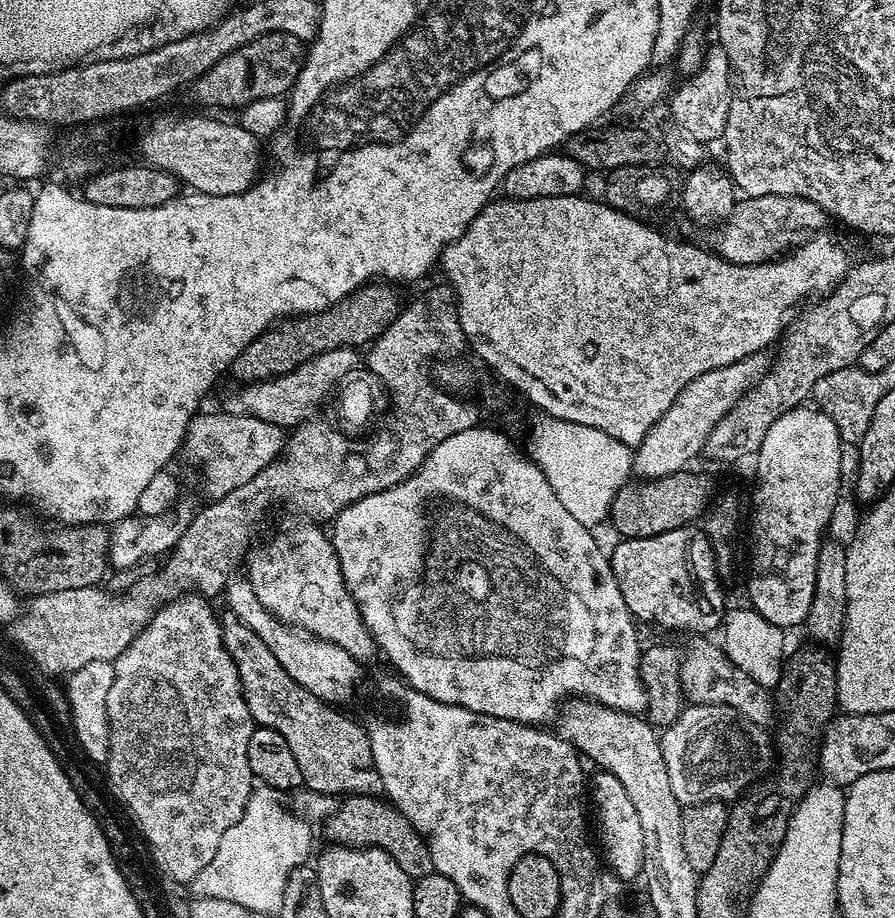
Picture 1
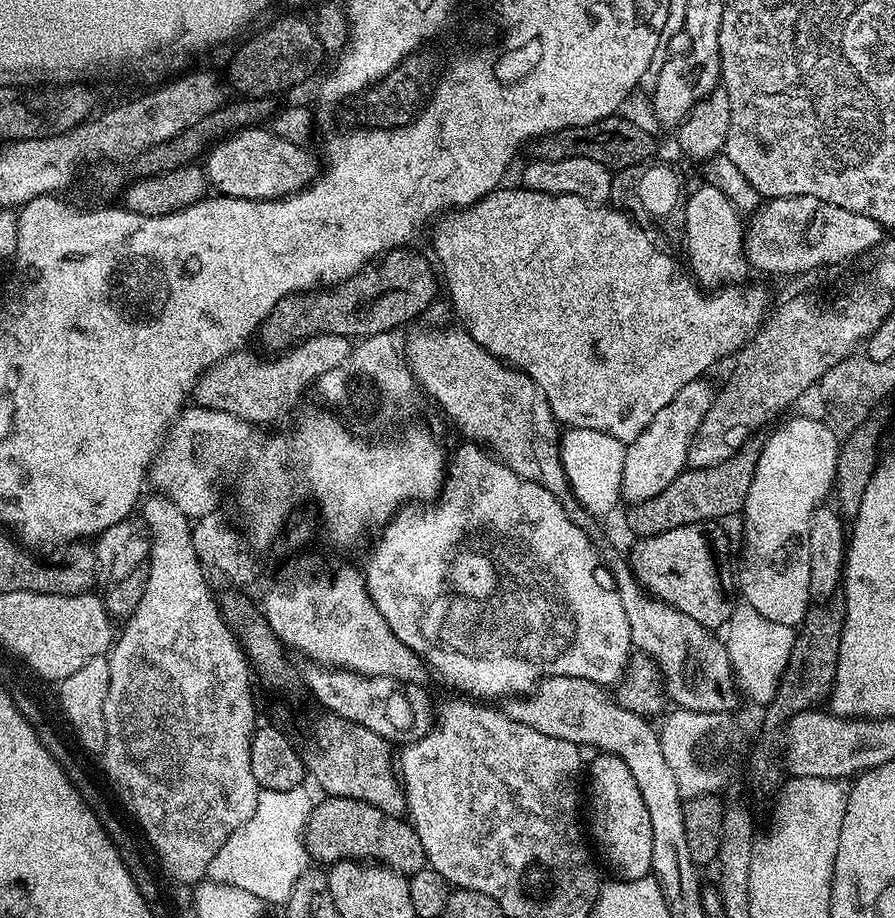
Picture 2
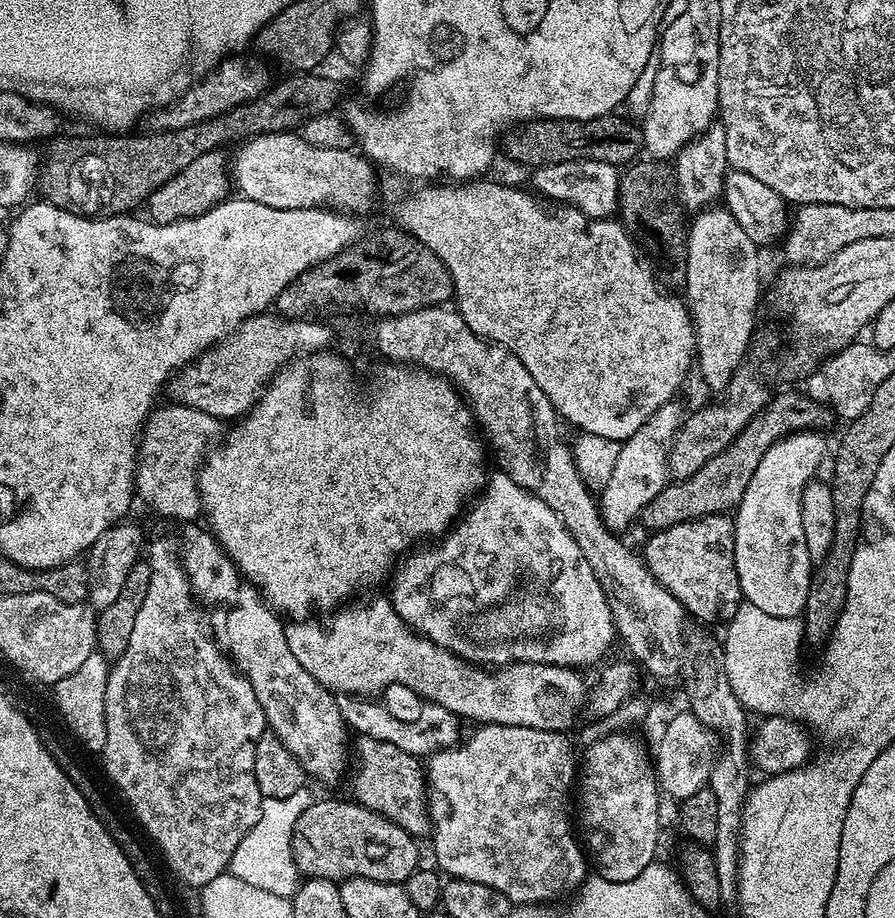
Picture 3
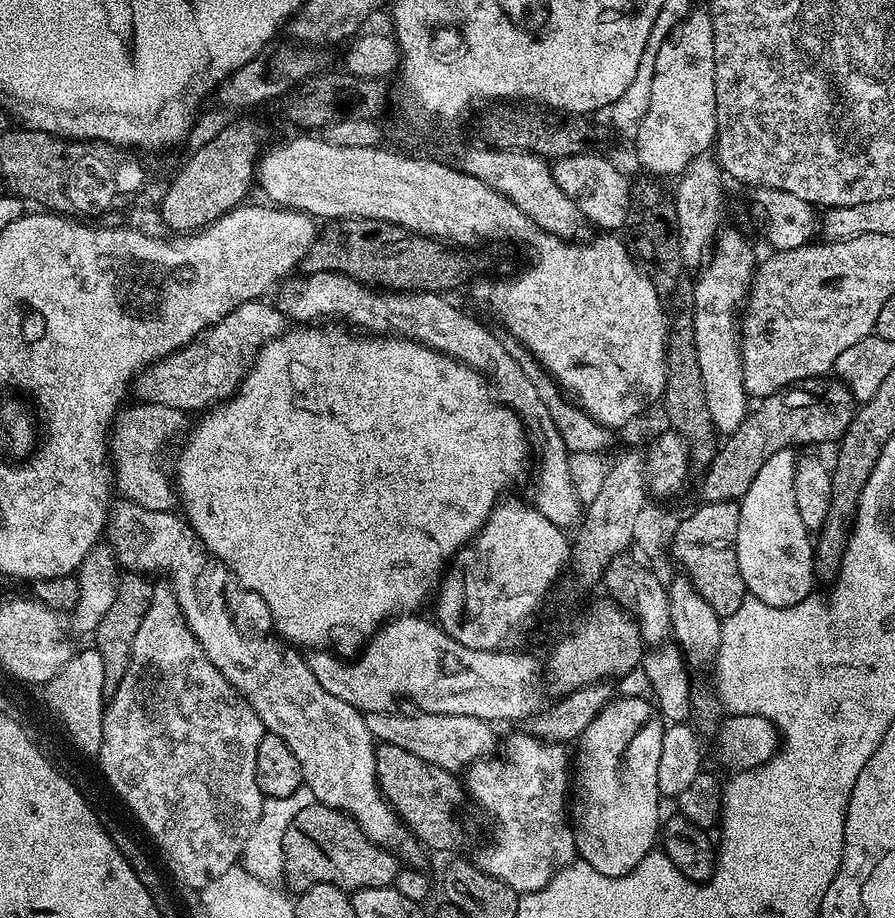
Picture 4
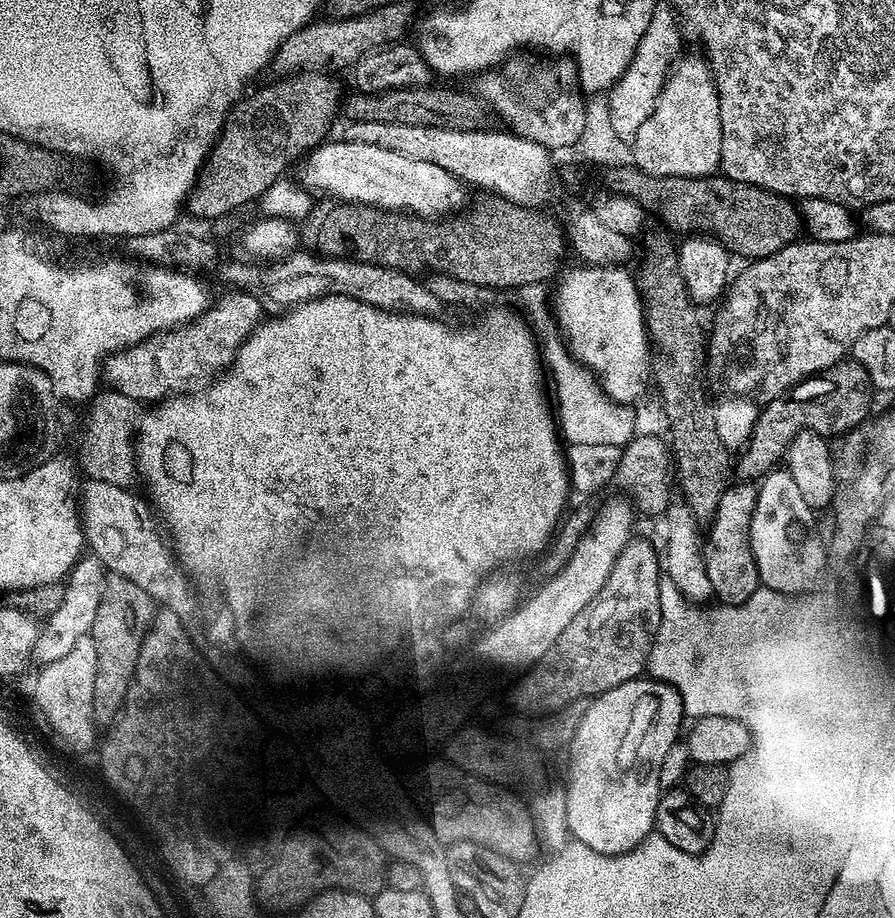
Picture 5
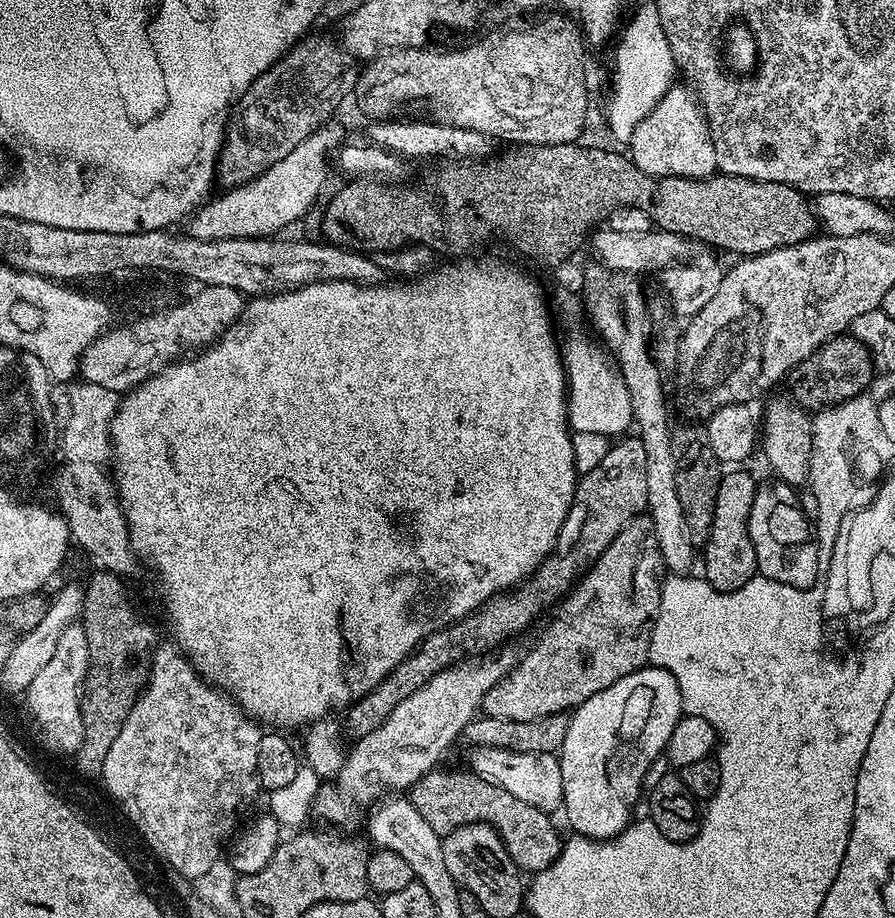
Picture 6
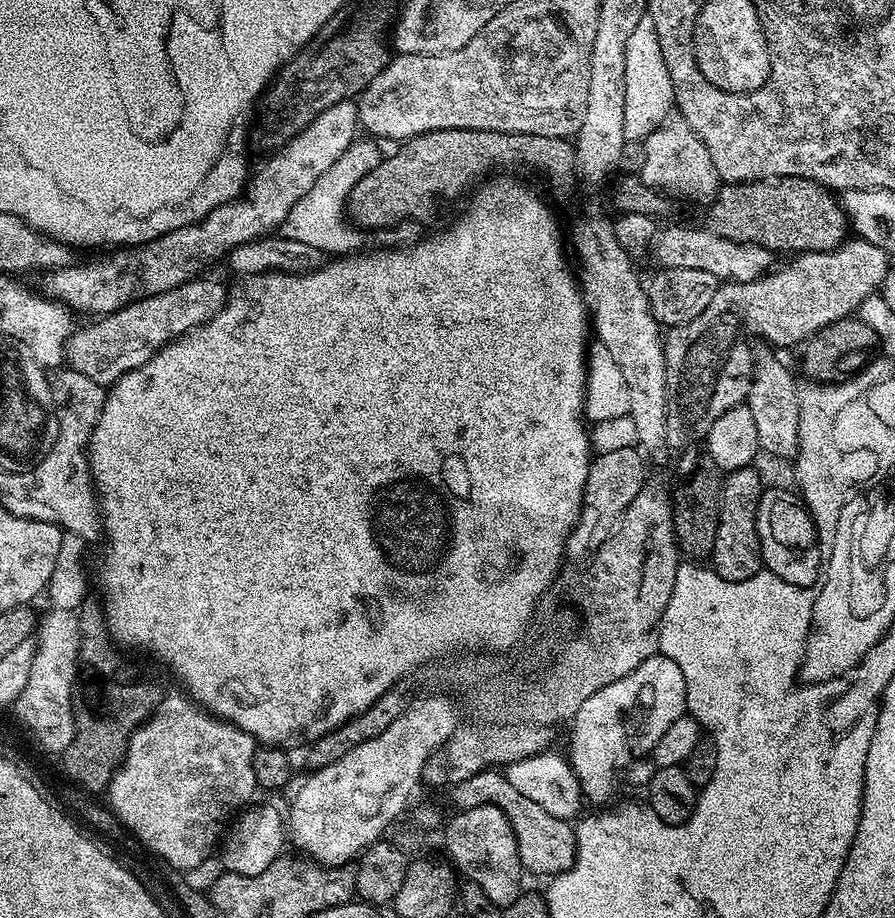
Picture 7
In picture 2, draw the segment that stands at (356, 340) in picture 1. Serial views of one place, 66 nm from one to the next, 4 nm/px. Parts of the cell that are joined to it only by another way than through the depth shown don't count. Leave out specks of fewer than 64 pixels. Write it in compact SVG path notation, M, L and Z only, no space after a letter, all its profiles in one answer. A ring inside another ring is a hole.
M393 250L383 258L377 259L375 262L369 262L364 265L360 271L355 272L352 277L348 280L342 280L339 284L329 287L327 290L316 290L316 291L307 291L307 292L293 292L292 295L282 298L278 302L278 306L274 306L274 310L270 310L270 314L267 318L264 319L263 324L260 325L258 329L258 341L265 348L265 353L268 354L280 354L285 350L297 345L301 340L309 340L311 336L347 336L349 338L363 338L365 336L373 336L374 334L382 334L383 332L395 333L396 328L400 328L403 324L408 324L411 322L415 316L422 316L428 308L433 304L437 303L438 296L436 296L436 280L438 284L438 276L434 271L432 273L432 268L428 265L428 260L424 256L419 256L416 252L408 252L412 250Z

